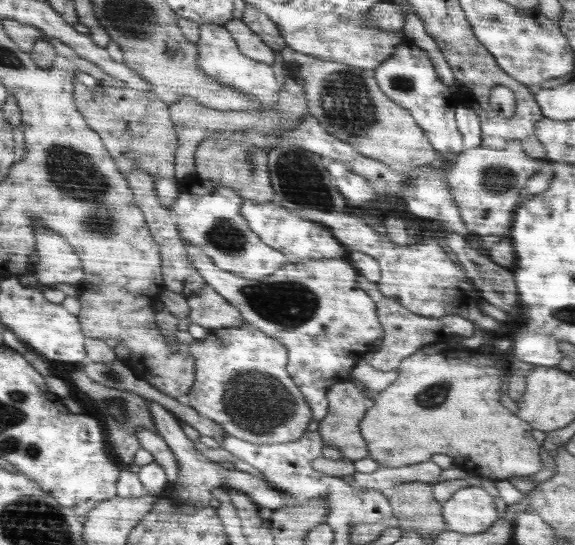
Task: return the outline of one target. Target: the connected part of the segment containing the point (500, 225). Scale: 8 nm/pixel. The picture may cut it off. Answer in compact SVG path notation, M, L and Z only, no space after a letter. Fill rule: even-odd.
M517 140L500 151L481 144L478 148L463 150L462 153L456 154L453 164L445 168L445 175L451 188L453 201L458 205L461 219L467 224L466 230L478 237L508 236L512 230L513 216L522 202L520 191L526 181L538 172L544 163L550 165L553 174L559 164L556 161L544 161L544 159L526 156Z

